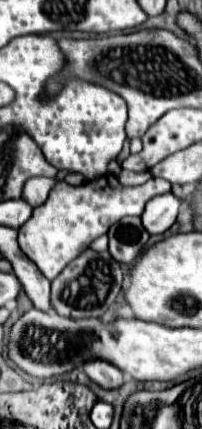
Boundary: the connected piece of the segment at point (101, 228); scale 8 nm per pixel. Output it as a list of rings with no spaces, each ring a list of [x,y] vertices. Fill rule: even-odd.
[[[111,173],[99,179],[91,179],[77,187],[59,181],[51,189],[49,199],[43,205],[35,207],[31,219],[25,221],[23,227],[19,229],[21,251],[39,267],[39,271],[49,281],[53,281],[69,261],[73,261],[79,253],[83,253],[95,237],[107,233],[109,227],[115,225],[115,221],[127,215],[141,215],[145,203],[153,199],[153,195],[163,195],[169,191],[171,191],[171,183],[155,177],[135,187],[121,185],[117,177]]]

